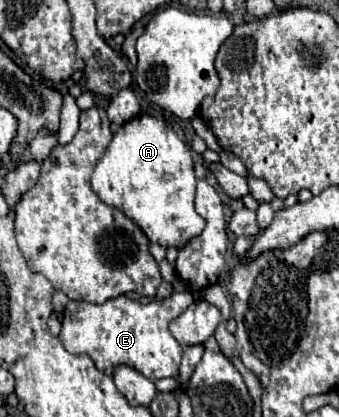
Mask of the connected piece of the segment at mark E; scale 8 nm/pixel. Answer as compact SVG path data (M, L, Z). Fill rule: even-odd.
M173 292L165 300L141 304L127 296L117 296L105 304L89 304L71 300L63 314L59 340L69 352L85 352L93 358L99 370L113 376L115 368L125 364L145 374L149 380L177 378L181 364L181 346L169 332L169 322L175 320L193 302L191 292Z

